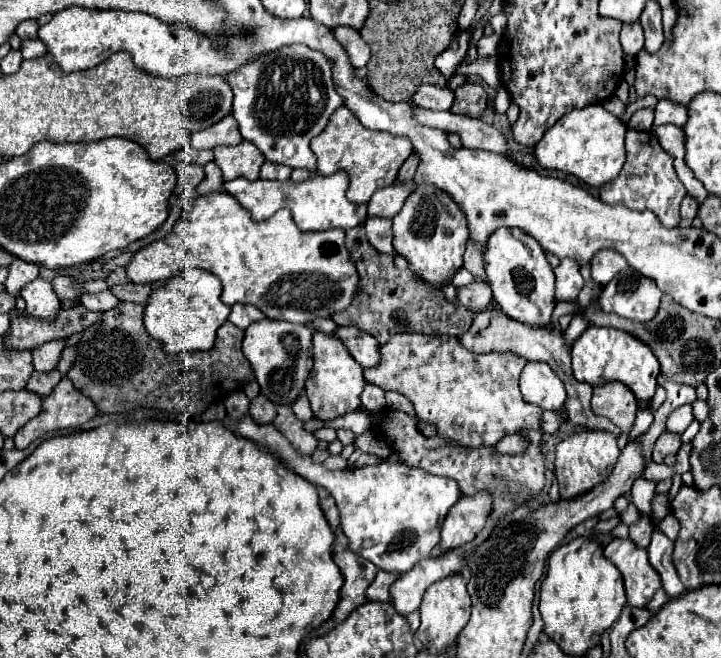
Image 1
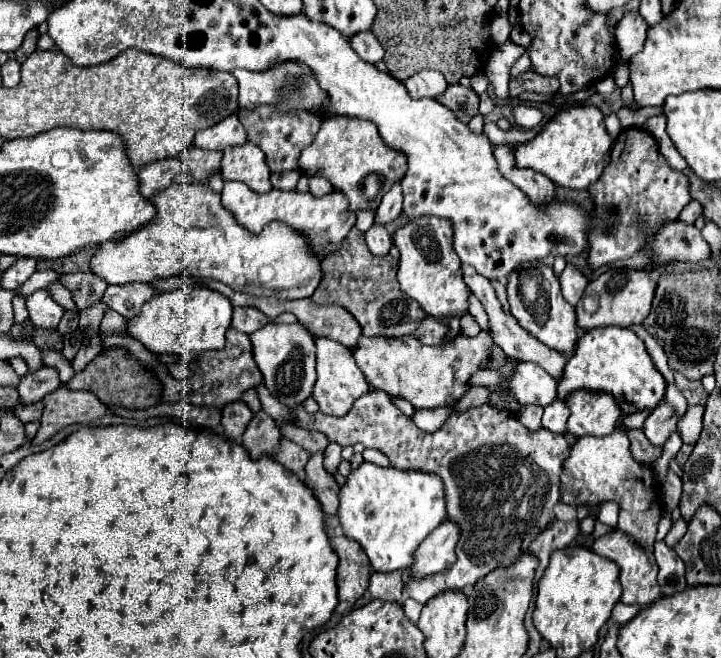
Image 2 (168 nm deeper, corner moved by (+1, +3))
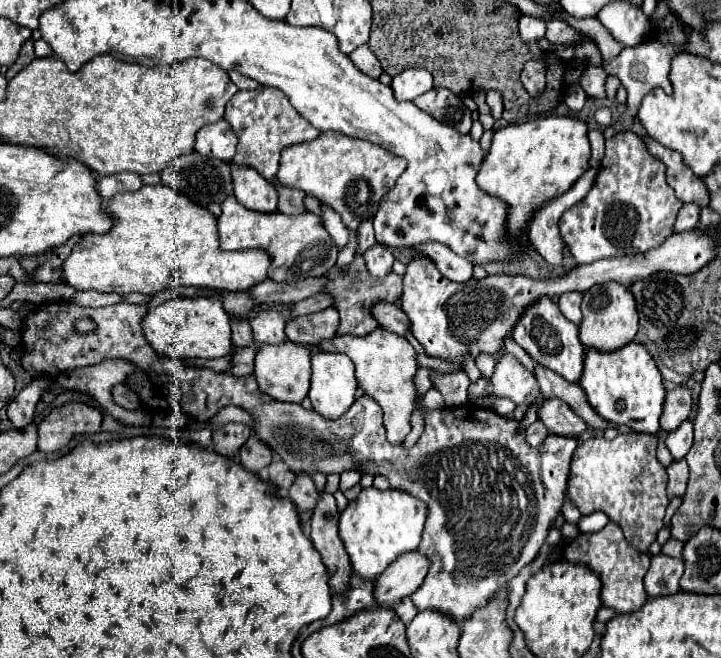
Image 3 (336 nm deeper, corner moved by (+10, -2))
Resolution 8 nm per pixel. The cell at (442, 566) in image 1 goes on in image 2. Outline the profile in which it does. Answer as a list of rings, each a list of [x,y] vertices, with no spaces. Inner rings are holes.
[[[371,389],[367,395],[363,395],[357,405],[347,413],[345,417],[329,417],[321,411],[317,413],[307,413],[303,405],[295,407],[291,411],[291,423],[297,427],[309,429],[309,431],[319,431],[325,433],[325,437],[331,443],[339,443],[341,447],[363,443],[365,447],[379,449],[385,453],[391,461],[393,467],[397,469],[411,469],[411,471],[423,471],[423,473],[435,473],[443,481],[445,489],[445,501],[447,501],[447,519],[457,523],[461,527],[461,535],[455,547],[457,561],[447,567],[441,573],[423,577],[423,579],[413,579],[407,583],[407,595],[413,597],[419,603],[427,603],[431,597],[455,589],[455,591],[465,591],[473,587],[479,579],[489,575],[491,571],[499,567],[509,567],[513,565],[523,549],[527,547],[525,543],[531,543],[547,525],[555,519],[553,507],[561,501],[561,491],[559,491],[559,475],[563,469],[565,457],[569,457],[571,443],[565,435],[555,435],[547,429],[527,429],[515,413],[507,409],[497,409],[491,405],[475,407],[465,413],[455,413],[447,419],[447,423],[435,431],[435,433],[425,433],[417,429],[393,403],[391,397],[385,391]]]

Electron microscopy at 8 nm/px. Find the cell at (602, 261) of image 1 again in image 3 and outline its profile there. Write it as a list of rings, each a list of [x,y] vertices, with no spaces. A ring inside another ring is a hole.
[[[622,132],[622,134],[606,140],[606,154],[602,158],[600,170],[594,178],[590,192],[584,196],[582,202],[578,202],[576,206],[572,206],[570,210],[566,210],[560,216],[558,228],[560,228],[562,240],[568,244],[570,252],[572,252],[574,264],[584,266],[584,264],[592,264],[602,258],[642,254],[646,250],[660,246],[672,234],[672,226],[674,226],[676,214],[682,208],[682,204],[684,202],[680,202],[676,198],[672,186],[668,186],[664,162],[660,162],[646,150],[646,146],[638,134]]]

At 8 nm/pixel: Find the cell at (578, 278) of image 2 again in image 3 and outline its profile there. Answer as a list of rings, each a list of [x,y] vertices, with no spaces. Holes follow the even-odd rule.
[[[568,292],[568,294],[562,294],[558,298],[558,306],[560,306],[560,312],[574,324],[578,324],[582,320],[582,314],[580,314],[580,300],[582,300],[582,294],[580,292]]]

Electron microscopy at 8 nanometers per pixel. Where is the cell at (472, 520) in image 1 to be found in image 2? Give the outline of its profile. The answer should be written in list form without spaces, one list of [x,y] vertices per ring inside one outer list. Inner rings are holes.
[[[443,521],[417,549],[415,561],[409,567],[411,577],[425,577],[443,571],[455,561],[455,541],[459,537],[459,529],[451,521]]]

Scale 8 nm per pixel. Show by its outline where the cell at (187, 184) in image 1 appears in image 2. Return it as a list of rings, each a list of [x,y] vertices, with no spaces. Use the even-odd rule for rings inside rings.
[[[177,157],[155,161],[153,165],[141,167],[137,171],[139,193],[143,197],[151,197],[155,191],[167,189],[173,183],[173,179],[183,173],[187,173],[187,169],[185,169],[185,165],[181,165],[181,161]]]

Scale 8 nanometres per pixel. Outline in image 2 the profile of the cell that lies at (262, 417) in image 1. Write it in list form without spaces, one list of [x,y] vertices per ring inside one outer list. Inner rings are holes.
[[[265,411],[255,413],[253,421],[249,423],[249,429],[243,435],[243,447],[249,451],[249,455],[253,459],[259,459],[263,455],[273,455],[279,447],[279,441],[281,433],[273,417],[269,417]]]

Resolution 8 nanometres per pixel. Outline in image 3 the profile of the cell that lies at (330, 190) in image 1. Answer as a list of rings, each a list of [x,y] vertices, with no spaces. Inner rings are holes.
[[[228,196],[220,204],[220,208],[222,208],[222,214],[218,218],[220,248],[222,250],[244,250],[244,248],[266,250],[272,258],[268,276],[276,282],[304,280],[310,276],[310,270],[312,276],[322,276],[336,264],[338,246],[336,242],[332,242],[332,236],[322,226],[322,220],[310,210],[292,216],[278,210],[272,214],[260,214],[244,208],[240,202],[234,200],[234,196]]]

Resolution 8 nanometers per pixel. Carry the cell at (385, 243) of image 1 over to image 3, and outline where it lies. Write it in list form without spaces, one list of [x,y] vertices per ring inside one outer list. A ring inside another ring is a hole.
[[[376,244],[372,248],[368,248],[364,254],[366,260],[366,268],[372,276],[386,276],[392,270],[394,264],[394,256],[390,254],[390,250],[382,244]]]

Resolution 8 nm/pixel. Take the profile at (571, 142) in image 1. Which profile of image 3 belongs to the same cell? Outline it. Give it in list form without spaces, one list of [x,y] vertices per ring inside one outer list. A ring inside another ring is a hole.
[[[546,116],[524,124],[510,124],[496,130],[492,146],[476,176],[478,186],[506,204],[510,204],[508,228],[512,232],[526,230],[530,214],[544,202],[568,190],[586,170],[590,162],[588,126],[576,116]]]

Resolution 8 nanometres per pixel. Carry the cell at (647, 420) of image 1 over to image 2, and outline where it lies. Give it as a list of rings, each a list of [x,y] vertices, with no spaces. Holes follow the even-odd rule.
[[[607,501],[607,503],[601,503],[597,519],[609,527],[617,527],[617,515],[619,515],[619,505],[613,501]]]

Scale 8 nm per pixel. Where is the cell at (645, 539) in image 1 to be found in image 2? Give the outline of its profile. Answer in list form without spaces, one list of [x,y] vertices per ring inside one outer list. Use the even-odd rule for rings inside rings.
[[[615,429],[605,437],[587,435],[577,439],[561,473],[561,501],[571,507],[615,501],[619,505],[619,529],[631,533],[643,549],[653,551],[657,525],[663,511],[661,489],[655,479],[653,465],[641,465],[633,459],[631,441],[625,431]]]

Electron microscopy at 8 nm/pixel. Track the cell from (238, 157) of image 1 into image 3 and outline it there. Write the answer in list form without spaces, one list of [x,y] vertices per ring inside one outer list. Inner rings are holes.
[[[228,162],[232,170],[232,184],[234,184],[234,196],[236,200],[246,206],[248,210],[258,212],[274,212],[276,210],[276,190],[274,184],[260,178],[256,170],[250,166],[236,166],[234,162]]]

